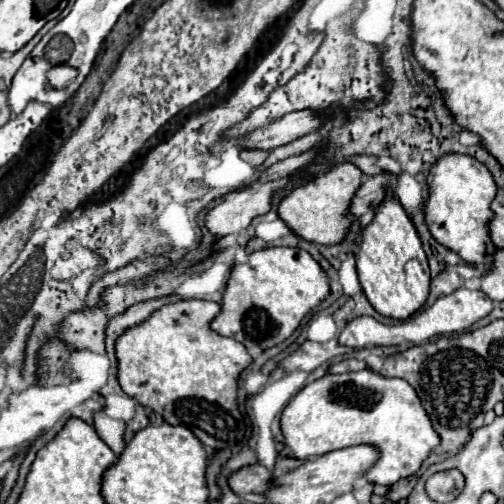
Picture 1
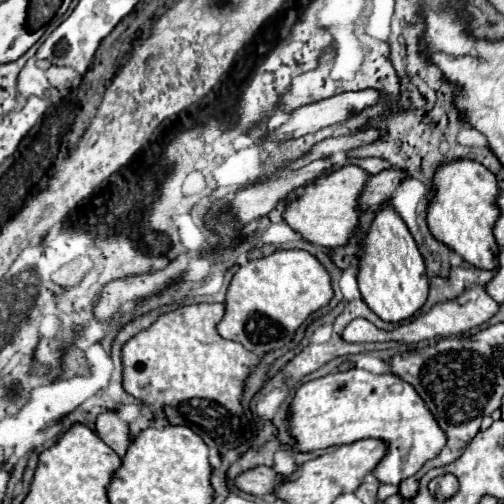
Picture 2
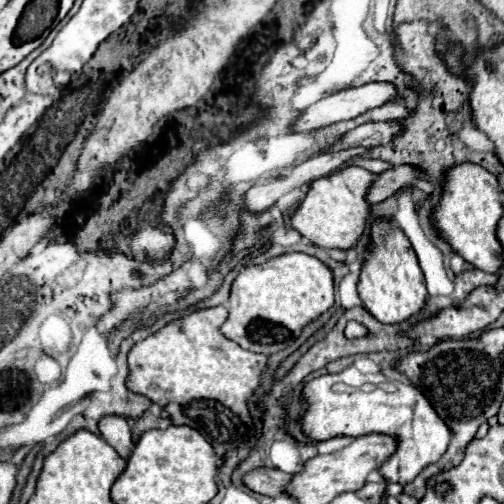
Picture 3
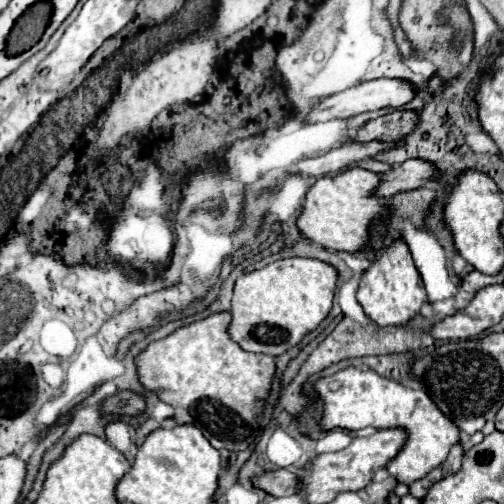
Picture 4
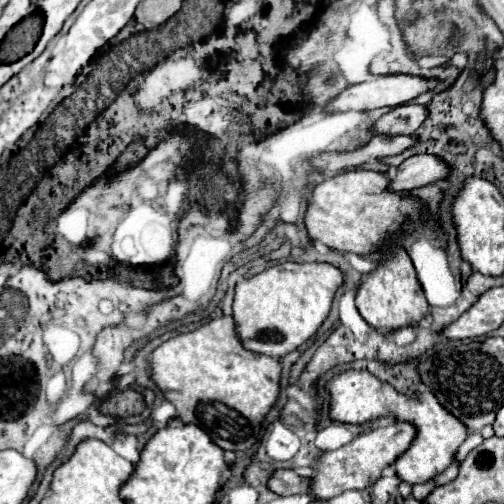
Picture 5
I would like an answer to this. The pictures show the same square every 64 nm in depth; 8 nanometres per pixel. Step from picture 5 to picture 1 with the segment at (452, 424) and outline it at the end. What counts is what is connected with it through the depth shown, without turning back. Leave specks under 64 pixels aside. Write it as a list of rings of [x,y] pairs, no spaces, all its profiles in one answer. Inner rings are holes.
[[[372,370],[326,374],[306,384],[284,408],[282,432],[286,438],[284,452],[300,460],[346,446],[374,444],[380,450],[380,458],[366,476],[372,484],[384,486],[416,474],[428,454],[440,444],[440,436],[414,388],[402,378],[386,378]]]

